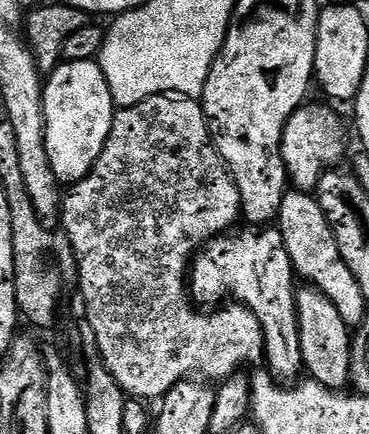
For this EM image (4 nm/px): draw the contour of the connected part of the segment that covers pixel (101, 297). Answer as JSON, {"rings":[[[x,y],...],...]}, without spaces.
{"rings":[[[154,95],[132,107],[116,110],[113,129],[105,141],[105,149],[101,149],[101,157],[97,157],[91,172],[80,183],[74,184],[63,196],[61,230],[70,241],[75,254],[74,266],[79,267],[79,291],[83,294],[83,307],[87,310],[85,319],[89,325],[93,325],[96,333],[98,358],[102,359],[114,381],[128,396],[144,401],[152,401],[151,399],[159,401],[169,393],[171,387],[192,377],[202,377],[207,381],[212,381],[211,379],[222,381],[236,371],[246,368],[248,366],[246,363],[255,363],[258,359],[260,361],[264,358],[263,326],[259,324],[253,312],[242,305],[230,305],[231,307],[224,306],[222,309],[204,313],[193,306],[189,294],[189,268],[197,251],[195,235],[218,237],[230,232],[236,226],[235,218],[238,220],[240,215],[239,190],[231,179],[227,164],[224,163],[214,141],[211,140],[211,127],[207,124],[200,100],[187,99],[183,95]]]}

